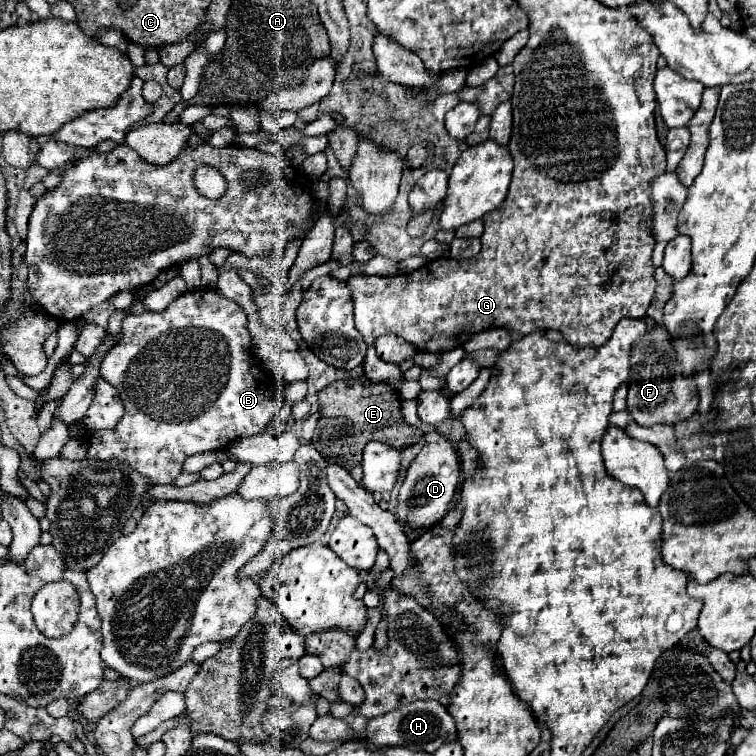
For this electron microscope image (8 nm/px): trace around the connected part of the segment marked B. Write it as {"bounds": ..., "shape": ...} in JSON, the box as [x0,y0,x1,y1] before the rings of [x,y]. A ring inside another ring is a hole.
{"bounds":[88,289,276,483],"shape":[[[196,289],[196,291],[188,291],[182,297],[174,299],[164,311],[160,313],[142,313],[142,315],[128,315],[122,321],[122,339],[120,343],[104,357],[102,367],[100,367],[100,375],[102,379],[106,379],[112,387],[118,389],[120,399],[124,401],[124,415],[118,421],[118,425],[114,429],[108,431],[88,431],[88,459],[122,459],[128,461],[138,473],[142,473],[144,477],[148,477],[152,483],[174,483],[174,479],[182,473],[182,465],[188,457],[196,455],[196,453],[204,453],[204,451],[222,451],[226,449],[228,443],[232,443],[234,439],[246,437],[246,435],[256,435],[262,429],[266,429],[268,421],[274,415],[274,407],[270,407],[270,403],[276,397],[276,389],[272,385],[272,381],[268,379],[268,375],[264,375],[264,371],[260,369],[260,365],[256,363],[254,355],[252,355],[252,337],[248,333],[246,327],[246,315],[242,311],[240,305],[236,305],[234,301],[226,299],[220,291],[210,291],[210,289]]]}

